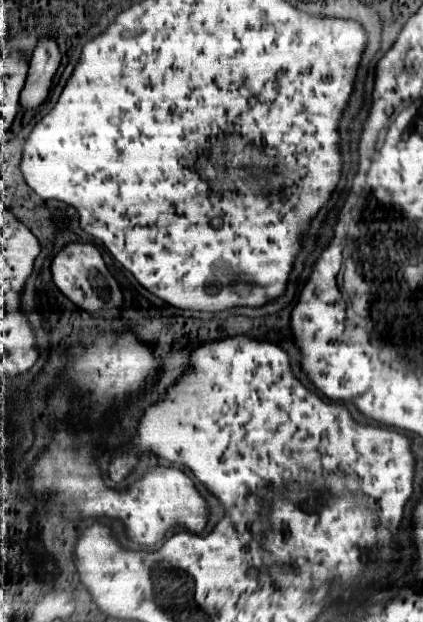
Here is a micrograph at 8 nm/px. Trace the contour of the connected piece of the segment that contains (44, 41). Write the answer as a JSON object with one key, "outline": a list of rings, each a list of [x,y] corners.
{"outline":[[[54,35],[40,37],[40,43],[36,45],[30,59],[24,91],[20,95],[22,107],[36,109],[44,103],[52,85],[52,77],[58,71],[58,67],[60,67],[60,49],[58,49],[56,37]]]}

